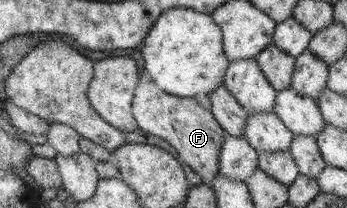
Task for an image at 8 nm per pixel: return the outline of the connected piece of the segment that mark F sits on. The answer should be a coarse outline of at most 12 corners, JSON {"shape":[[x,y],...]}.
{"shape":[[144,71],[138,129],[170,143],[204,184],[226,132],[208,95],[167,94]]}

